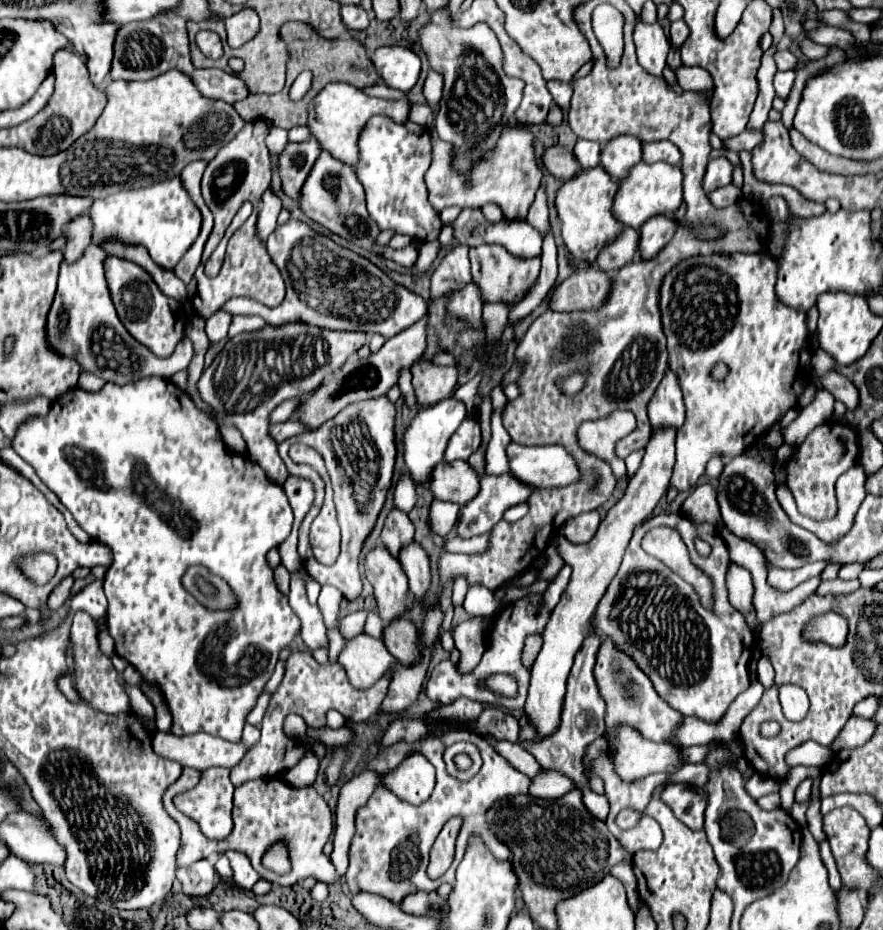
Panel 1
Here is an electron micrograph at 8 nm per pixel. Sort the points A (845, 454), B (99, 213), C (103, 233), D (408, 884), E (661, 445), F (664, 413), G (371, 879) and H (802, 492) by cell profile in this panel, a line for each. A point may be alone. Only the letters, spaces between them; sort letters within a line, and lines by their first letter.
A H
B C
D G
E
F

